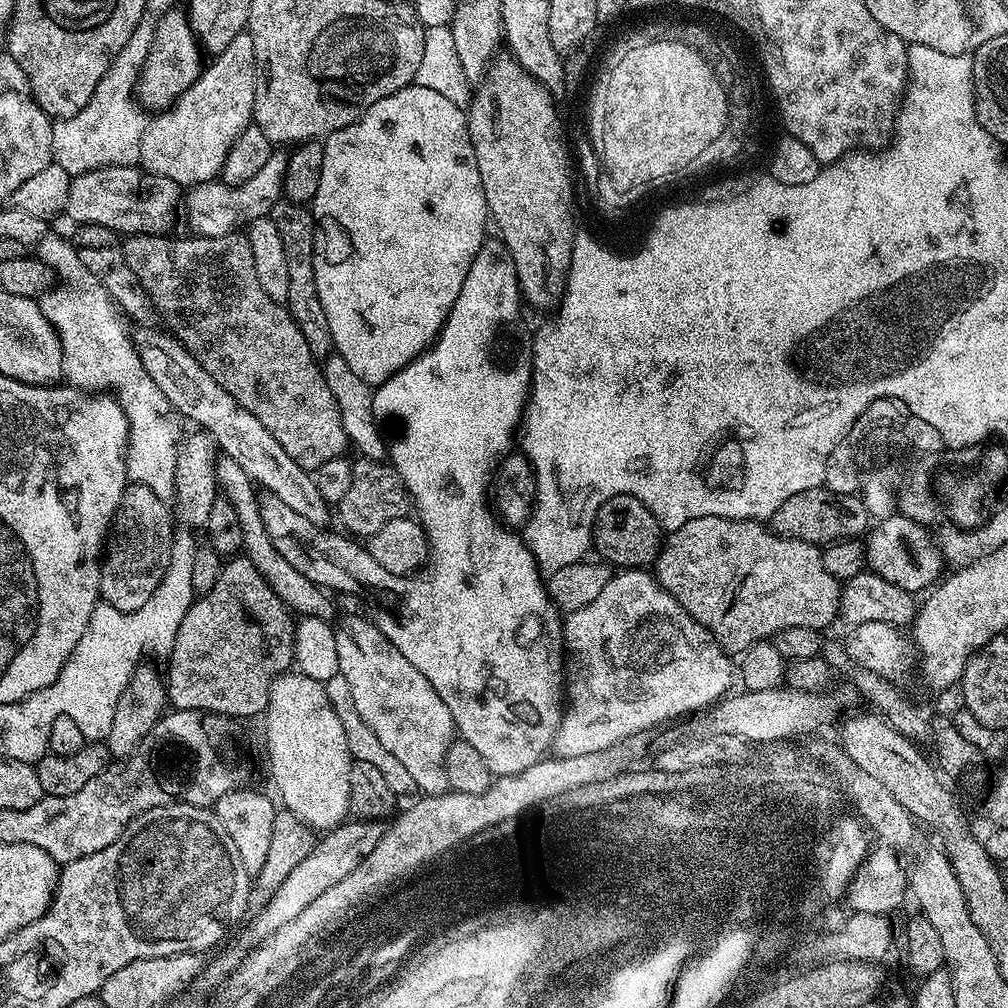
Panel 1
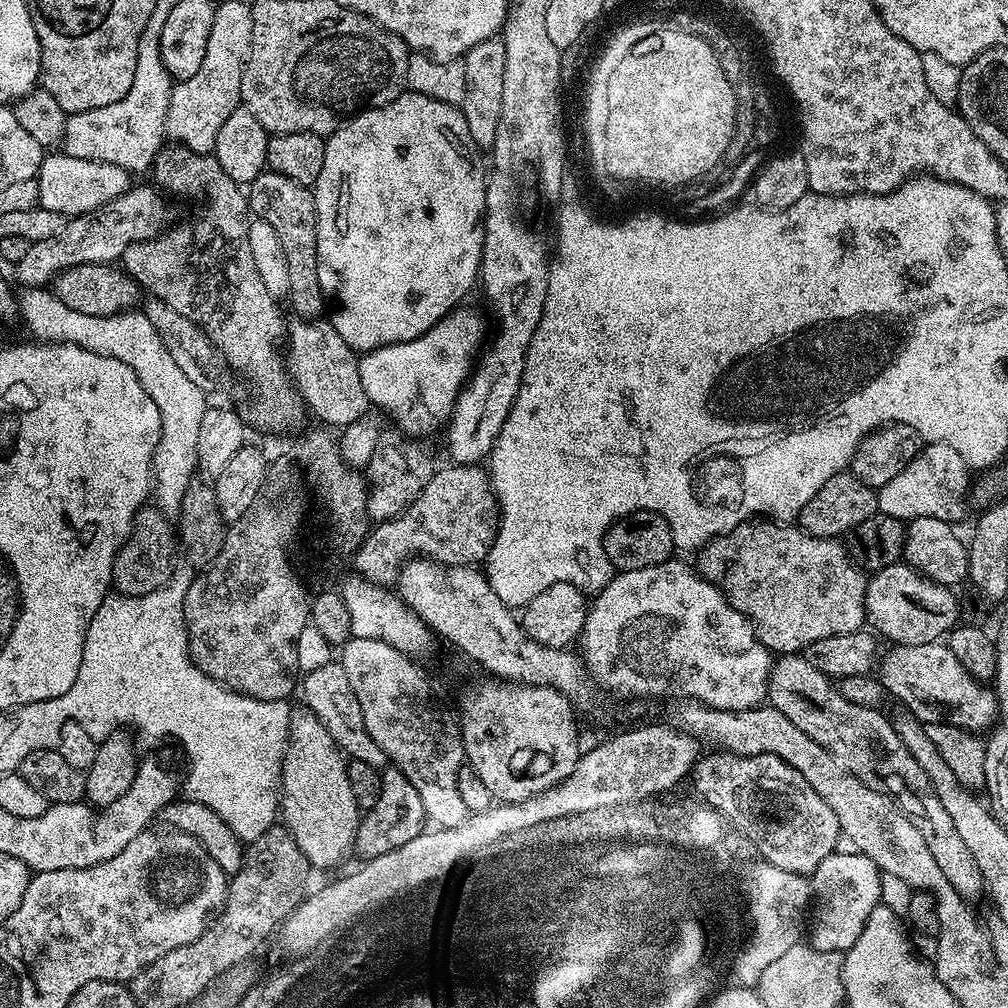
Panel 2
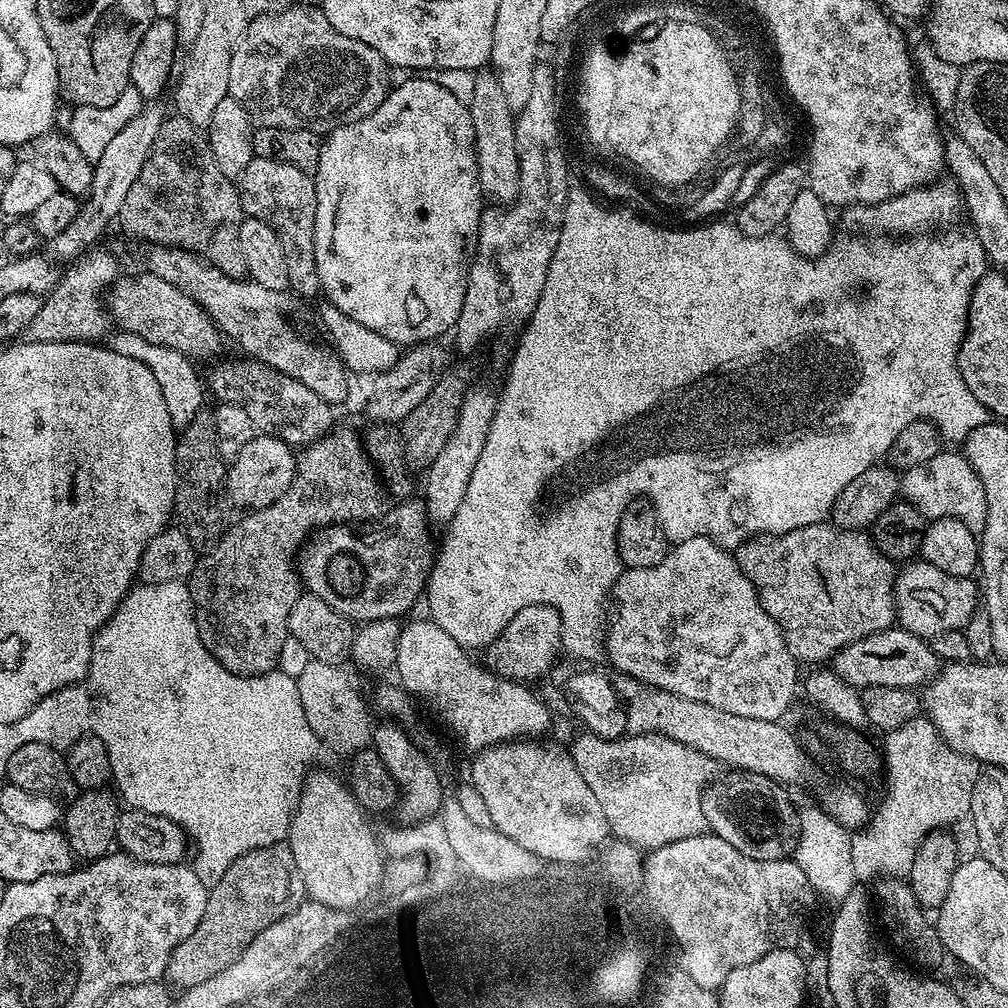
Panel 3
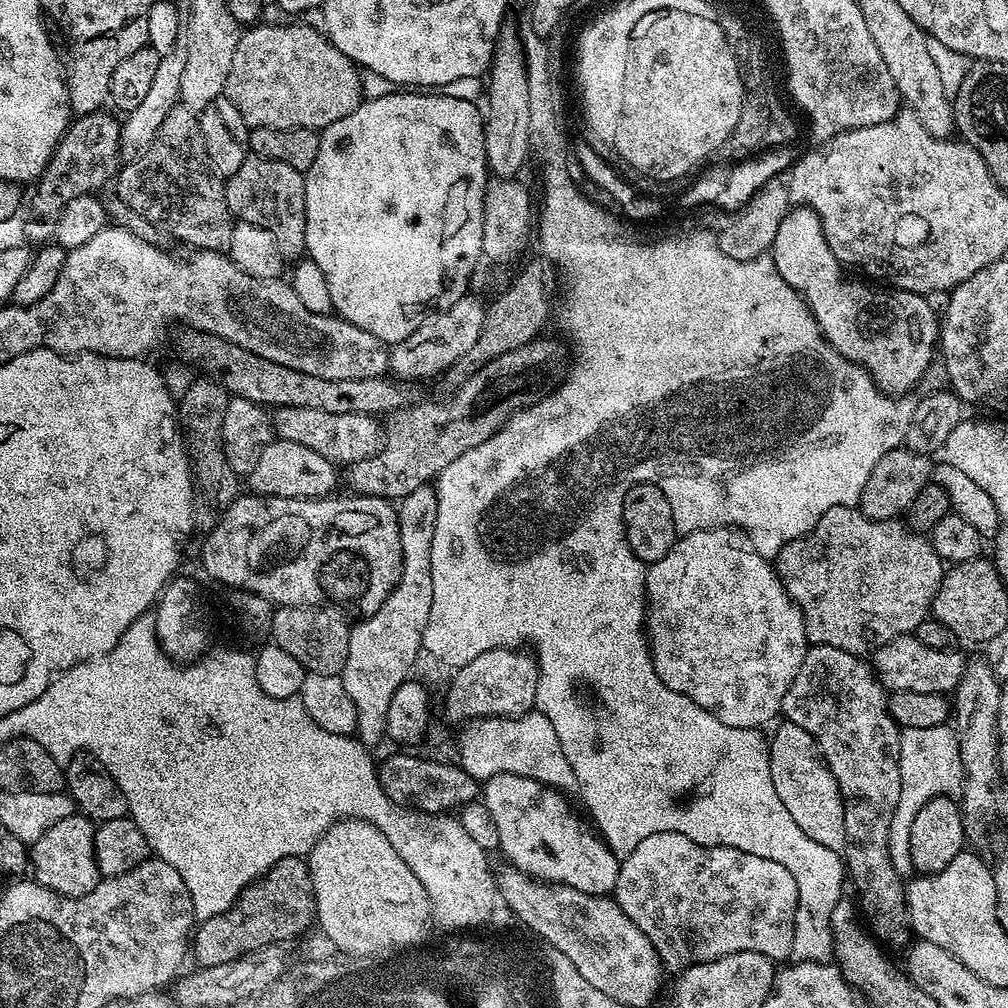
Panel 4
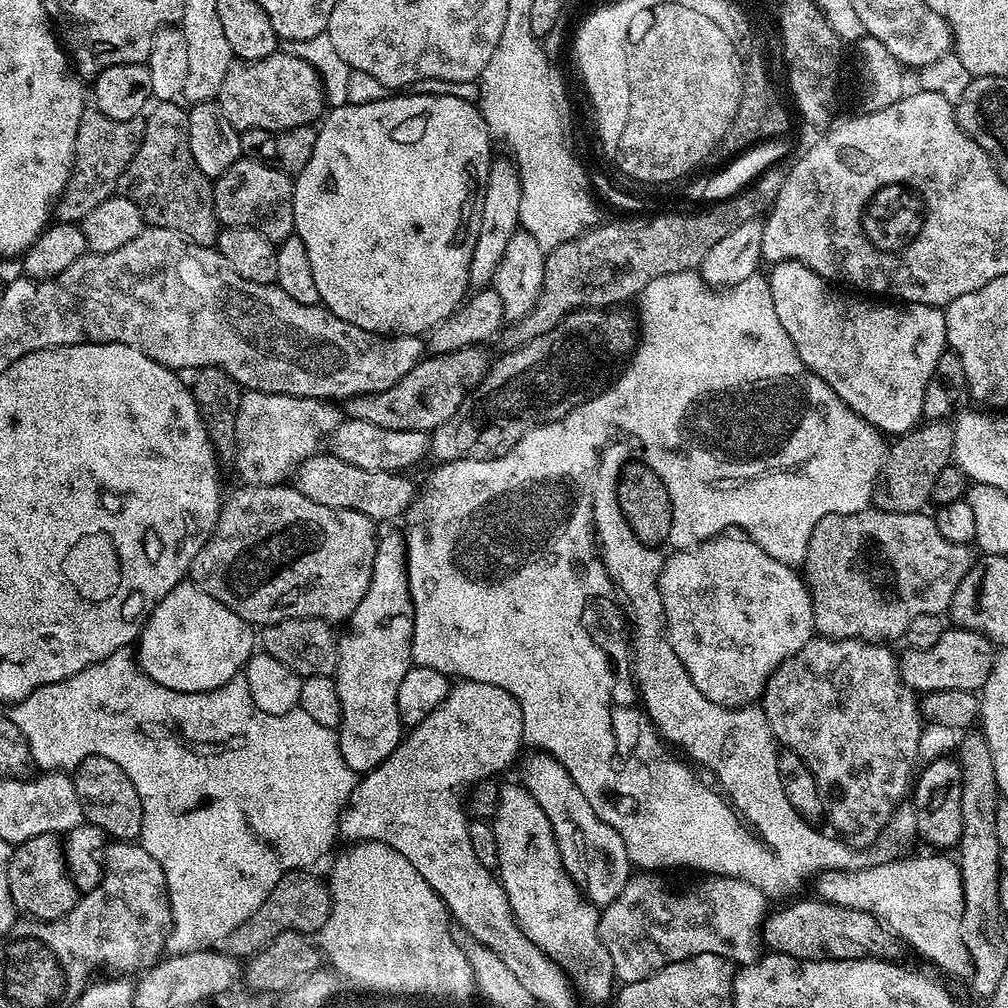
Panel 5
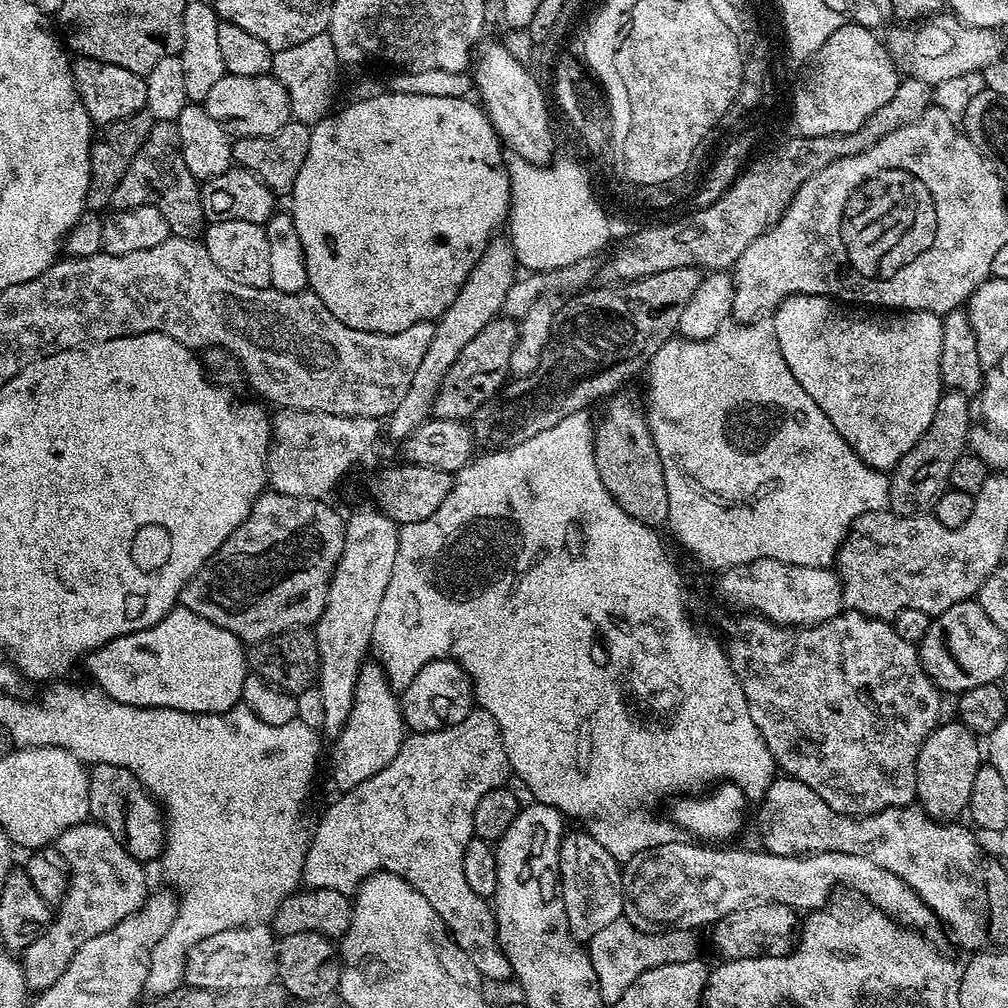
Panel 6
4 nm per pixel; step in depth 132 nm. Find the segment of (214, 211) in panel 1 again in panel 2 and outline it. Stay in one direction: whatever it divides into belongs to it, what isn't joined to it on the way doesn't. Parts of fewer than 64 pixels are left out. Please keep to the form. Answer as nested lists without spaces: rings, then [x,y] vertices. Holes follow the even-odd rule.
[[[132,186],[93,212],[65,219],[62,230],[50,238],[33,240],[26,250],[26,258],[14,266],[21,289],[44,288],[51,285],[61,272],[83,264],[112,264],[119,261],[126,249],[143,240],[153,240],[165,231],[164,200],[151,187]]]

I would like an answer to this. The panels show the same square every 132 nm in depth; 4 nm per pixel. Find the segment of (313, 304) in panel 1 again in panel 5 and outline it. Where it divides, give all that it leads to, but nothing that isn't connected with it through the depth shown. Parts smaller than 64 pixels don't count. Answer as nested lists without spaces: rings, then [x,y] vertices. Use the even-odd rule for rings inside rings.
[[[238,159],[230,170],[215,177],[212,185],[216,219],[224,226],[246,226],[266,234],[274,242],[285,240],[294,232],[292,205],[293,177],[282,170],[274,170],[257,160]]]

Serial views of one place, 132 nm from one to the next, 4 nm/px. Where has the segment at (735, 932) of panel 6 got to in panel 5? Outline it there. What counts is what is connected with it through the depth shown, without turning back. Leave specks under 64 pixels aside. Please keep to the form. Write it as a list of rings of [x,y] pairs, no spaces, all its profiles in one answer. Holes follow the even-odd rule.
[[[819,898],[800,899],[785,903],[788,904],[785,908],[769,911],[764,917],[762,944],[765,949],[799,960],[860,960],[864,956],[896,960],[899,957],[901,941],[877,916],[857,908],[827,904]]]

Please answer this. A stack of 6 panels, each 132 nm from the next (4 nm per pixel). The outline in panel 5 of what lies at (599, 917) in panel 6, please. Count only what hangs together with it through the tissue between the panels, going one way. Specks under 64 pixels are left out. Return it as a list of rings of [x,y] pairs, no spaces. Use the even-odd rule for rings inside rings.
[[[532,754],[524,764],[523,787],[542,806],[542,814],[552,823],[552,833],[556,839],[556,849],[564,871],[573,884],[580,889],[589,904],[603,906],[614,902],[618,894],[632,879],[634,865],[626,854],[624,838],[615,832],[606,822],[594,814],[590,802],[582,798],[582,794],[574,786],[570,774],[547,754]]]

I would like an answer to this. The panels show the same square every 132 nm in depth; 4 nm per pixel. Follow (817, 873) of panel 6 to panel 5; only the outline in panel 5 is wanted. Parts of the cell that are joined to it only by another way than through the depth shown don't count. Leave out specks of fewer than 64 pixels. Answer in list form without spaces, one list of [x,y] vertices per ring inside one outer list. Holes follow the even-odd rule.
[[[908,854],[884,865],[869,863],[868,868],[860,868],[857,872],[825,872],[815,881],[815,895],[827,904],[857,908],[877,916],[893,936],[907,947],[909,944],[918,955],[925,956],[952,976],[968,978],[972,974],[972,963],[960,933],[964,909],[960,866],[955,859],[947,860],[944,857],[947,855],[932,855],[936,856]]]

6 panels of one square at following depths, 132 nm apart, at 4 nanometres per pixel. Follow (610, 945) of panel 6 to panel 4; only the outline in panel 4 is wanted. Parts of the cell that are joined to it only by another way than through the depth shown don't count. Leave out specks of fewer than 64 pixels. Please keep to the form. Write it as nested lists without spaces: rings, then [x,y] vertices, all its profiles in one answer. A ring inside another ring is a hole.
[[[677,832],[650,834],[620,860],[614,893],[616,905],[646,934],[656,956],[675,970],[722,958],[726,954],[757,952],[767,960],[787,961],[794,946],[794,914],[798,890],[786,866],[746,854],[737,848],[707,848]]]

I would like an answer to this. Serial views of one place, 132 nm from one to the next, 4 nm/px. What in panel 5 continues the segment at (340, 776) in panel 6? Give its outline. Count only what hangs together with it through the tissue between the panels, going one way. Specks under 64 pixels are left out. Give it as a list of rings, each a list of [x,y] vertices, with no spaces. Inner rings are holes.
[[[403,531],[388,532],[376,541],[372,581],[358,606],[346,621],[348,629],[339,637],[339,656],[334,673],[338,702],[341,706],[338,739],[342,762],[358,774],[374,770],[392,753],[402,739],[398,714],[398,686],[413,667],[412,659],[412,599],[408,593],[408,555]]]

